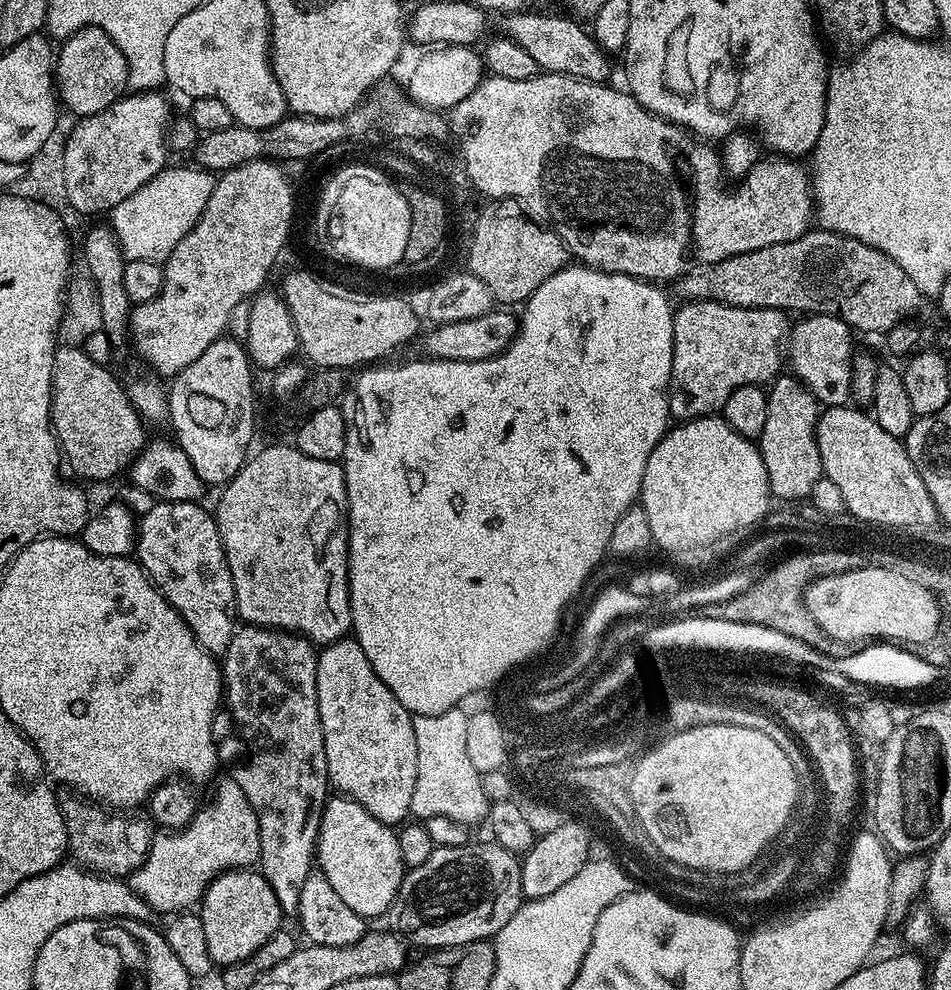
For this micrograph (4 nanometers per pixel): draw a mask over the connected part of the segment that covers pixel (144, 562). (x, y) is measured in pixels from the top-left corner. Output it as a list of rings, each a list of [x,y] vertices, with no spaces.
[[[193,501],[157,502],[138,520],[135,559],[152,585],[174,606],[210,655],[223,657],[238,627],[234,582],[224,557],[216,517]]]

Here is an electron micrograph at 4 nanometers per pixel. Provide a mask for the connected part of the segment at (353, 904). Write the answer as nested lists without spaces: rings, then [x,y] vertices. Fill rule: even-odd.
[[[343,794],[333,795],[325,803],[324,813],[320,816],[320,831],[316,833],[314,860],[319,875],[334,886],[338,898],[342,898],[354,914],[365,918],[383,917],[387,913],[406,871],[393,825],[382,823],[357,800],[350,800]]]

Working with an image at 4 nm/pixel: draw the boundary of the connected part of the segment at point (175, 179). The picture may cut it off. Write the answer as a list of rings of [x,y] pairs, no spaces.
[[[165,166],[163,170],[146,186],[134,190],[130,198],[118,202],[111,208],[110,227],[120,249],[124,251],[125,261],[130,260],[167,260],[174,246],[194,230],[202,210],[206,210],[206,202],[210,202],[213,177],[206,174],[199,166],[192,168],[172,168]]]

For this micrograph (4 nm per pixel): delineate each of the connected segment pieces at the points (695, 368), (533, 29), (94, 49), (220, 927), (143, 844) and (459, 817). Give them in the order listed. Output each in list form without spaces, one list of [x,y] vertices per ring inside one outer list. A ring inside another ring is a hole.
[[[693,300],[675,309],[672,317],[674,346],[672,347],[672,377],[668,383],[668,415],[673,421],[697,420],[700,416],[719,413],[726,398],[747,384],[767,385],[781,375],[780,363],[785,363],[785,351],[790,340],[790,320],[778,308],[735,308],[716,300]]]
[[[536,10],[509,12],[503,17],[503,35],[509,40],[518,42],[518,46],[522,46],[522,50],[526,50],[530,54],[530,58],[534,58],[534,62],[538,62],[540,69],[545,72],[557,72],[563,76],[576,76],[580,80],[589,80],[595,84],[605,83],[609,79],[607,77],[609,53],[596,45],[596,39],[593,38],[591,31],[585,25],[583,28],[580,25],[583,23],[579,19],[571,19],[567,20],[564,16],[547,16],[544,12],[536,13]]]
[[[86,26],[59,45],[54,56],[54,84],[59,101],[73,112],[74,117],[98,114],[129,91],[128,63],[106,30]]]
[[[237,868],[223,872],[204,891],[204,899],[198,905],[203,933],[213,965],[227,966],[237,964],[254,954],[258,946],[270,942],[270,938],[281,931],[282,913],[270,882],[258,870]]]
[[[76,794],[68,795],[72,796],[65,800],[63,797],[59,806],[68,835],[68,852],[75,863],[89,872],[117,878],[131,876],[138,866],[144,864],[154,839],[154,825],[147,815],[113,814],[99,803],[89,802]]]
[[[457,706],[446,710],[442,714],[426,714],[425,716],[413,716],[414,742],[418,746],[418,774],[414,778],[414,798],[412,799],[411,815],[416,818],[425,816],[441,816],[442,818],[454,818],[454,822],[465,826],[473,826],[485,819],[488,815],[490,801],[483,793],[480,782],[481,775],[474,770],[474,762],[470,762],[470,754],[466,754],[466,722],[469,718],[467,711]]]

